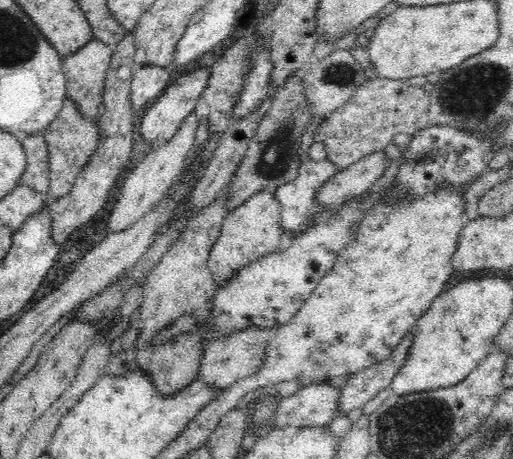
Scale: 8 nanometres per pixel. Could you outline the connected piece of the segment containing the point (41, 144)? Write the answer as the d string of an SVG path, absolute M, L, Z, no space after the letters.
M30 134L24 139L22 146L26 151L26 170L20 176L20 183L46 194L50 188L50 161L44 134Z

